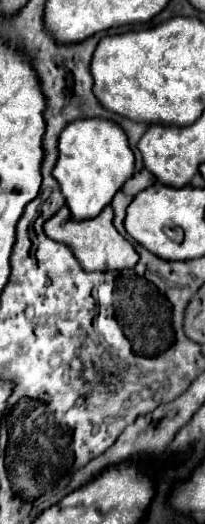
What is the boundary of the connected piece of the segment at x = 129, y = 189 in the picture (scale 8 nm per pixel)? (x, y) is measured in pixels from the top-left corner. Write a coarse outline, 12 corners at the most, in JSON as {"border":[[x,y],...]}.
{"border":[[149,170],[133,174],[121,188],[127,196],[135,196],[155,184]]}

